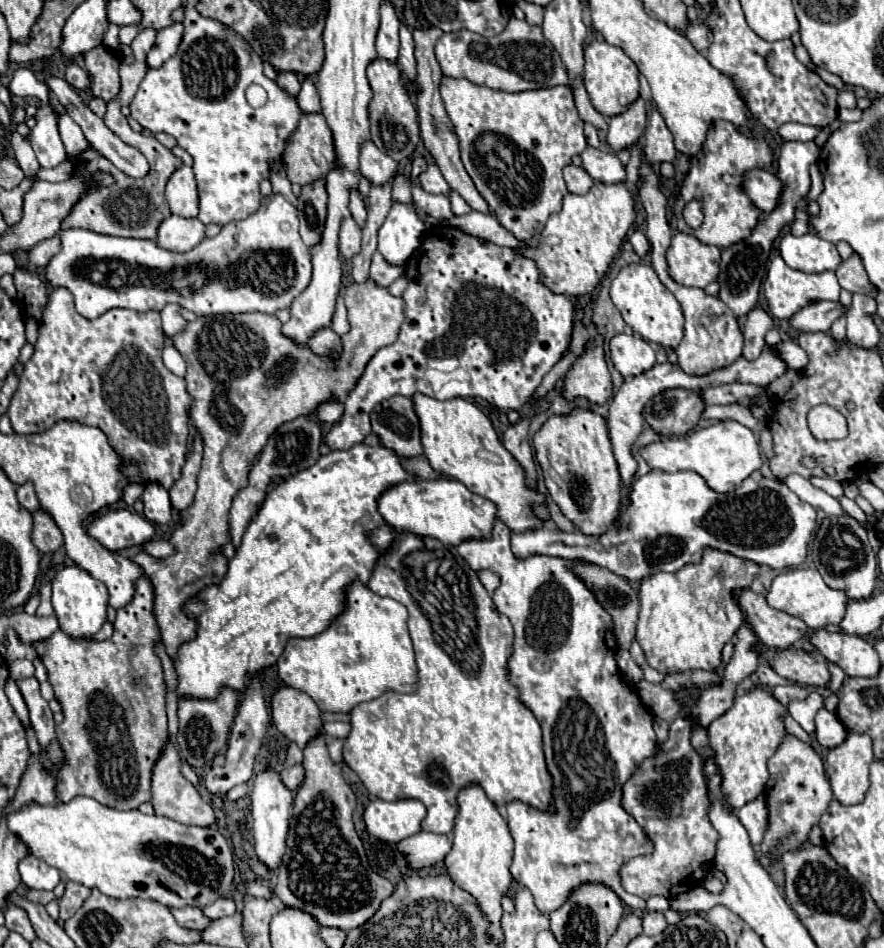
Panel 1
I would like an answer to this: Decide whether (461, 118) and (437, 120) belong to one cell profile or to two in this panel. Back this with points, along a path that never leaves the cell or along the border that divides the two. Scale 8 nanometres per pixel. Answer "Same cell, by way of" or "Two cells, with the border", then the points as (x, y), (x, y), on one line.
Two cells, with the border (443, 76), (440, 81), (439, 90), (446, 113), (456, 130), (461, 160), (468, 173)

